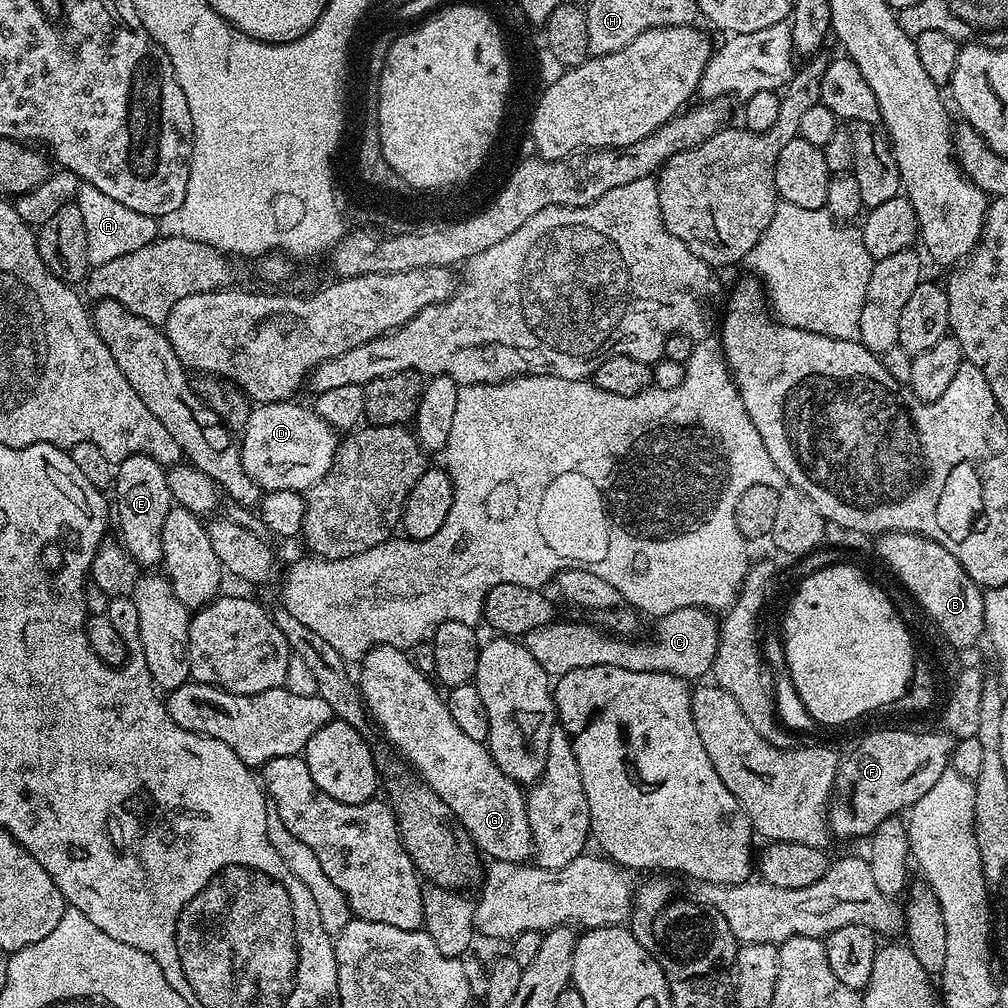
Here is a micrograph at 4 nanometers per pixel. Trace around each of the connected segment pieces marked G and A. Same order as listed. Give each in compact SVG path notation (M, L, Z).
M378 644L359 661L358 687L364 706L383 739L432 787L434 794L450 806L477 849L492 860L525 863L532 856L525 789L502 774L488 753L487 743L471 740L454 723L447 699L433 677L423 673L405 649Z
M85 181L81 183L74 202L79 206L82 222L85 223L87 258L91 265L110 262L122 254L138 250L153 242L159 235L159 221L155 217L140 214L124 206L122 202L117 202L114 198L102 193L102 190L98 190L92 183Z

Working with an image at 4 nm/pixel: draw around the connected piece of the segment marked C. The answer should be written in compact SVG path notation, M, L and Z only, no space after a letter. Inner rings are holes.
M679 608L655 621L656 629L649 640L618 636L600 626L595 628L592 624L561 619L530 630L523 636L522 643L549 678L565 676L570 670L586 670L586 666L618 666L618 670L668 672L685 682L696 682L711 673L718 654L720 625L717 617L712 616L715 615L706 608Z

